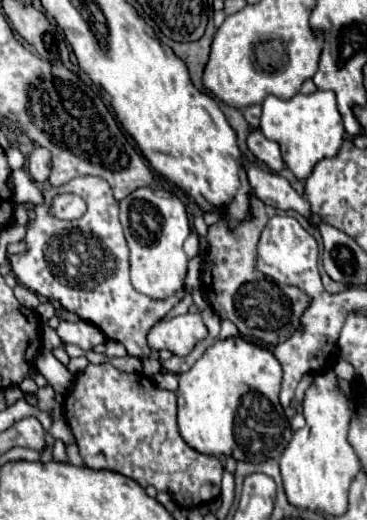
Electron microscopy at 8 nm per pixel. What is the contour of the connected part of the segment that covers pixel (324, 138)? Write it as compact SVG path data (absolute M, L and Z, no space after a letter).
M315 91L311 95L297 93L291 99L279 99L269 95L263 101L261 131L267 139L279 143L285 165L301 183L305 183L305 179L311 175L317 161L325 157L335 157L339 153L345 137L343 119L339 117L335 93L331 91Z

